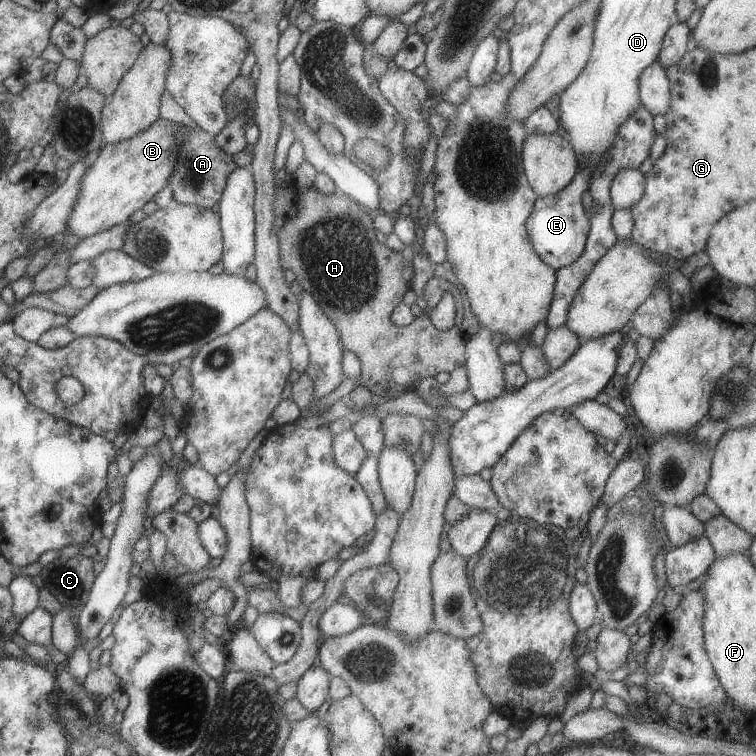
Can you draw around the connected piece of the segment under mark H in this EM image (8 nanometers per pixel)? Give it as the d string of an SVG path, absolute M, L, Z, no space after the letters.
M309 187L293 196L296 200L296 215L292 219L285 219L282 227L276 230L282 269L293 271L302 290L317 301L319 308L337 329L342 349L351 351L360 360L357 384L367 387L373 395L384 393L387 397L396 397L415 390L416 384L424 378L434 378L442 372L450 373L459 366L464 368L466 354L465 335L460 332L463 318L461 297L453 298L456 313L451 328L435 328L423 312L407 326L398 327L393 324L390 319L391 311L401 302L403 294L412 284L414 268L411 262L405 261L400 251L389 249L380 240L377 242L371 216L347 195L339 192L324 195Z

